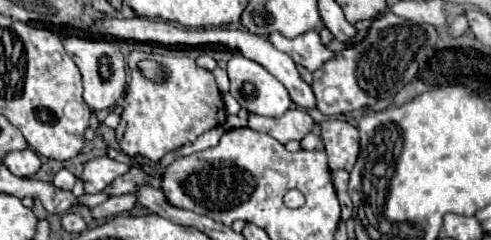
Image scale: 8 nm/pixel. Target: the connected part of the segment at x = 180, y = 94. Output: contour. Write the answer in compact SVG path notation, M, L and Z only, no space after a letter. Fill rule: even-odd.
M132 51L128 57L132 81L124 95L124 103L122 103L124 111L120 115L120 125L116 127L116 141L128 157L140 153L150 157L152 161L158 161L174 147L188 145L204 131L224 123L226 119L224 105L214 75L210 71L196 67L194 59L190 57L162 55L162 63L170 69L170 81L156 85L150 83L146 77L142 77L142 73L138 71L136 63L142 57L144 57L142 51Z

